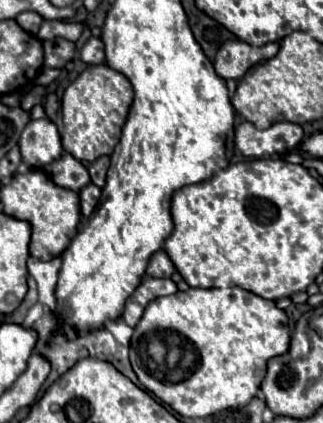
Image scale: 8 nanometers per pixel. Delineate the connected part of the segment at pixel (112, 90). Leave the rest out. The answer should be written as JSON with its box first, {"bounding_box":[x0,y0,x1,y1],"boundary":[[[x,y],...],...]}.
{"bounding_box":[63,63,133,161],"boundary":[[[105,63],[89,65],[63,93],[63,149],[79,161],[95,161],[101,155],[111,155],[119,143],[131,101],[133,87],[125,75]]]}

